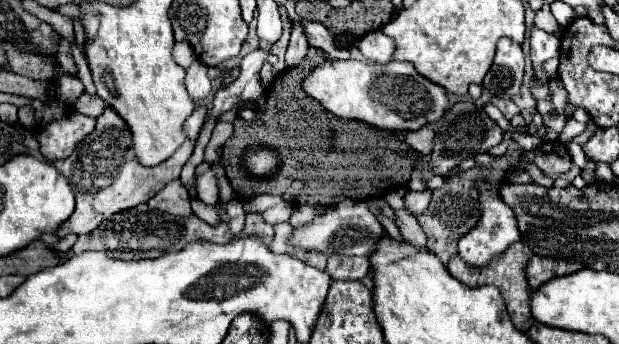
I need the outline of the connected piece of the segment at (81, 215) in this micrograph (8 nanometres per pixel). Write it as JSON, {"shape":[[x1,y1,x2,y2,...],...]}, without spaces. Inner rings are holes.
{"shape":[[107,106,105,112,101,114,101,118,97,118,95,132,91,136,87,136,81,144,77,144,75,152,67,160,55,162,55,168,61,170,65,178,69,178,69,186,73,188,75,200,77,200,75,212,69,216,69,220,65,220,59,226,57,236,65,238,67,234,77,234,77,236,89,234,109,216,129,210,129,208,135,208,139,204,145,204,159,190,163,190,163,186,167,182,177,180,183,164,193,154,193,146,197,142,199,130,205,122,205,114,207,114,205,108,195,108,195,112,185,122,187,138,181,144,181,148,163,164,153,166,153,168,143,168,141,164,137,164,135,152,131,148,131,134,127,130,127,124,115,114,113,108]]}

